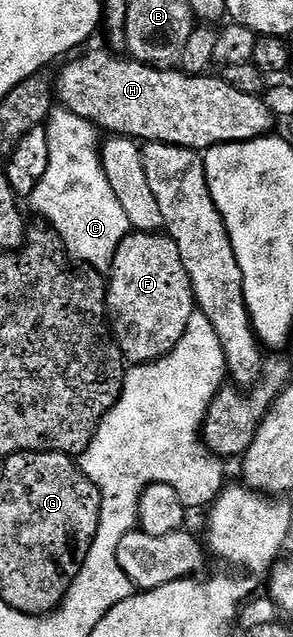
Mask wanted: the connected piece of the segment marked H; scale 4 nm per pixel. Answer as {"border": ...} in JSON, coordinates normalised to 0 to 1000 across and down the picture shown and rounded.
{"border":[[[369,78],[352,80],[300,82],[276,94],[235,93],[235,100],[208,110],[205,121],[188,121],[184,151],[215,168],[235,170],[273,185],[294,185],[358,209],[433,214],[468,223],[519,220],[522,228],[570,226],[594,232],[706,235],[737,226],[877,220],[932,206],[935,184],[901,165],[898,155],[826,148],[826,141],[799,141],[799,135],[758,122],[737,121],[734,126],[724,116],[645,119],[618,110],[563,110]]]}

